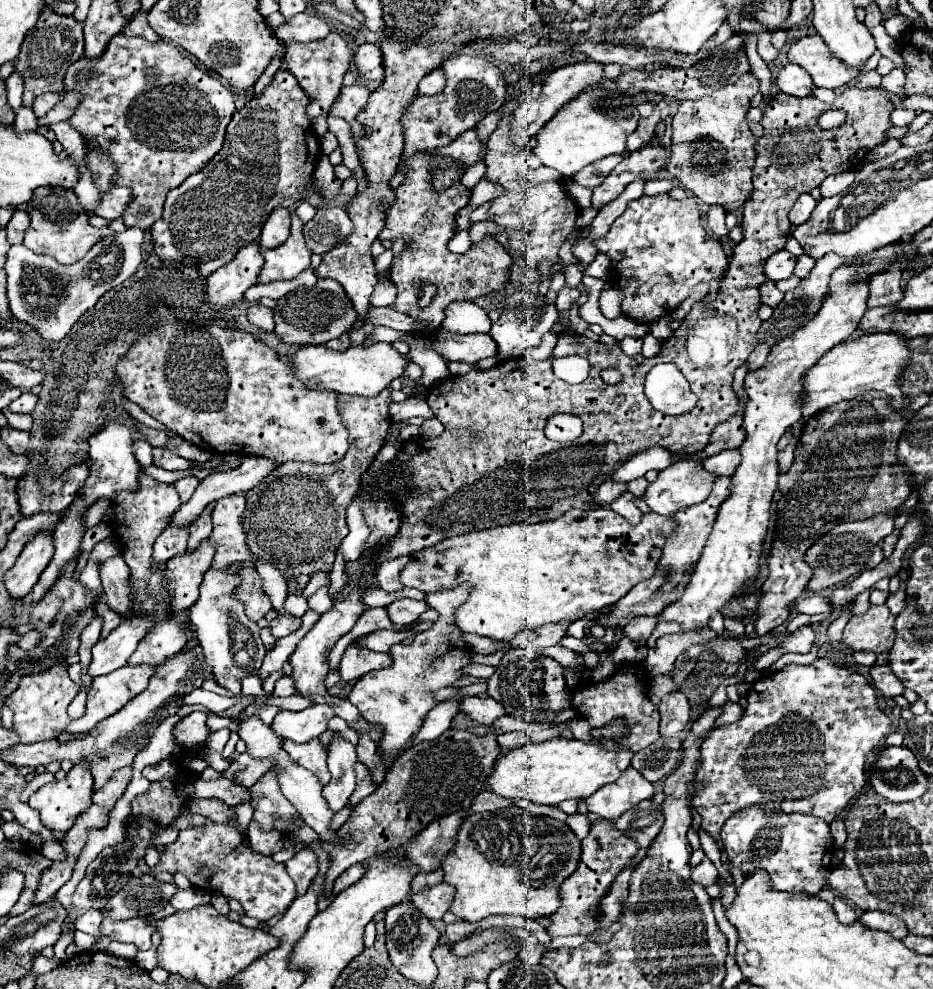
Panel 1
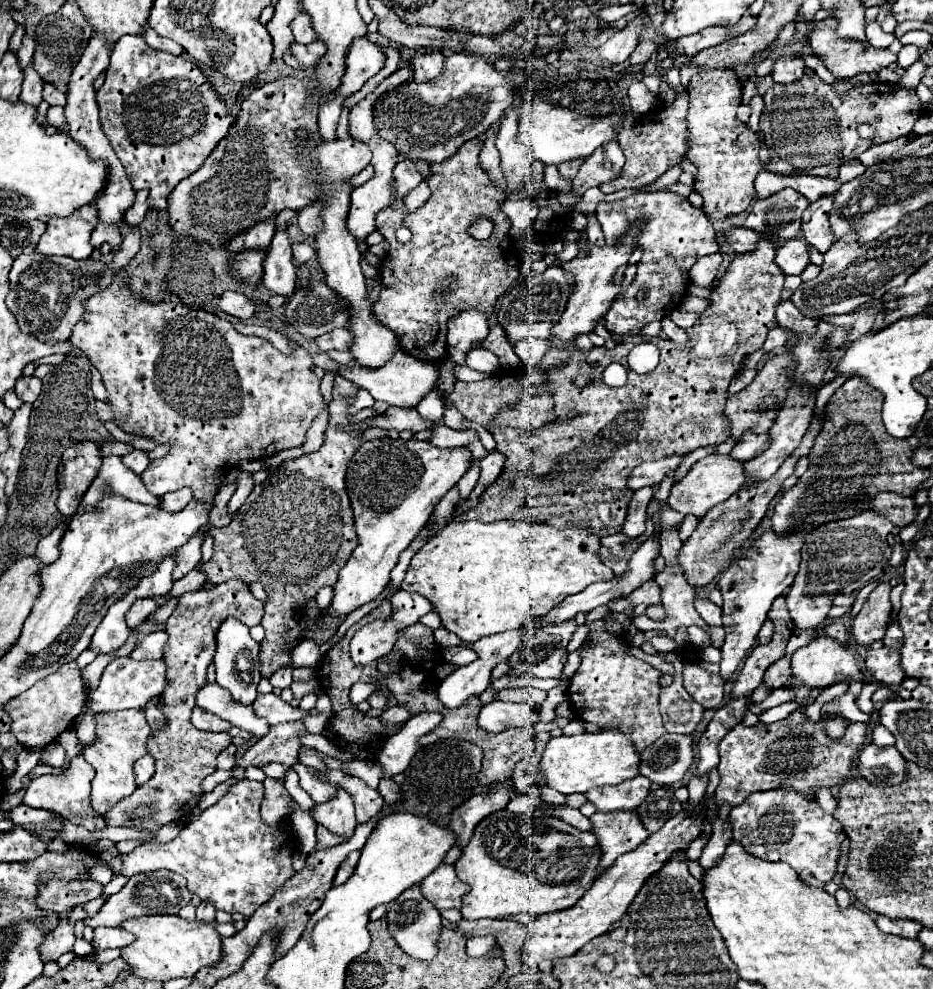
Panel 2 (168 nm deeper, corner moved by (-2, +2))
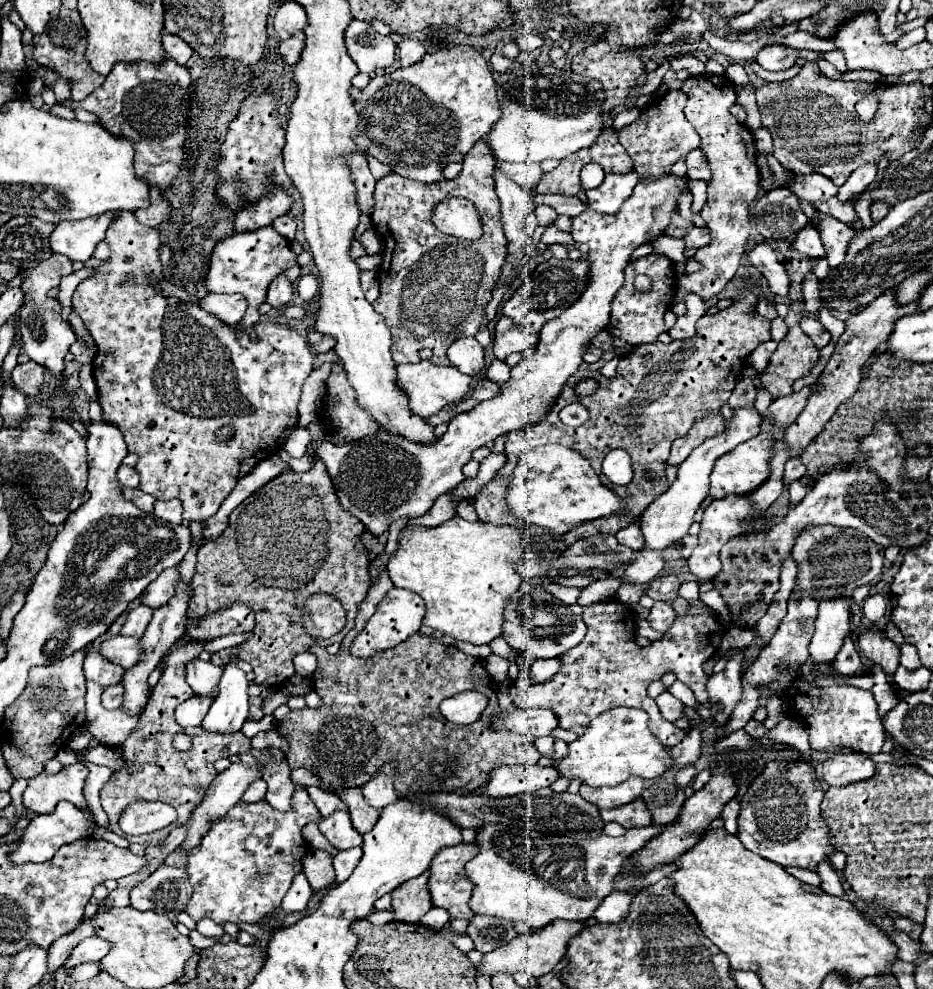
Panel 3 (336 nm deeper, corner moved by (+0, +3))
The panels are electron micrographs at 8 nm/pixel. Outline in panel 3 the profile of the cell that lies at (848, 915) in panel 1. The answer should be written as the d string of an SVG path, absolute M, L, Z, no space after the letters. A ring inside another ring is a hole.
M822 862L816 872L818 872L818 876L822 878L820 888L822 888L824 892L828 892L828 894L832 894L832 896L838 896L838 898L844 896L844 888L842 888L840 876L838 876L838 872L832 868L832 864Z

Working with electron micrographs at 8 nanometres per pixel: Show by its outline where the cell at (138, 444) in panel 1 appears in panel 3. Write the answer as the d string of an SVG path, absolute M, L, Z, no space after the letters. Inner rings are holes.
M122 464L120 468L118 468L118 480L120 480L120 486L138 486L138 472L136 472L136 468L134 466L126 466L126 464Z

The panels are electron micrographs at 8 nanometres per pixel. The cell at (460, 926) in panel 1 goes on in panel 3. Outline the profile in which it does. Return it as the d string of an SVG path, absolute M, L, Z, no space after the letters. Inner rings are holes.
M474 916L468 924L466 934L474 940L476 950L490 952L500 944L510 942L516 936L512 922L496 916Z

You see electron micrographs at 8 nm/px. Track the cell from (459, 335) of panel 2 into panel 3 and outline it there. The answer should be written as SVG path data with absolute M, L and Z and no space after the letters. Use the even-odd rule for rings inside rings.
M460 336L460 340L454 340L448 348L448 358L452 366L468 376L478 374L484 368L484 348L474 336Z

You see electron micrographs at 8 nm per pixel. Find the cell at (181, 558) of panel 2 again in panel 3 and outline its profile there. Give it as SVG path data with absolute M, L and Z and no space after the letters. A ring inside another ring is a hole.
M178 566L164 570L164 572L146 588L146 596L144 596L142 604L150 606L150 608L160 608L160 606L164 606L164 604L172 598L172 592L174 592L174 586L176 586L178 580L180 580Z

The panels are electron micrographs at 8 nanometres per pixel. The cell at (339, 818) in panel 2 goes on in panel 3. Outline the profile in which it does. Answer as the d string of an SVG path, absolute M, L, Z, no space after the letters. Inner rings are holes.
M336 810L332 816L322 818L320 830L336 850L362 846L362 834L352 826L350 814L344 810Z

